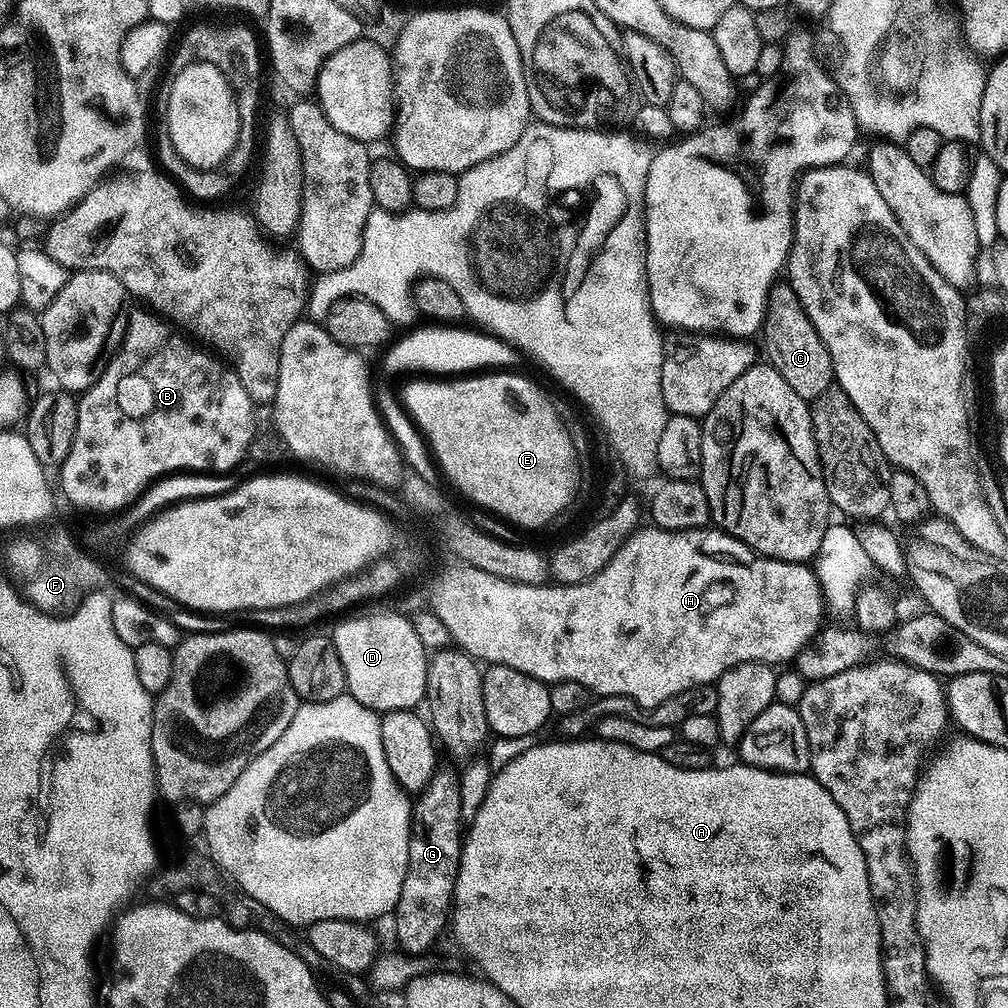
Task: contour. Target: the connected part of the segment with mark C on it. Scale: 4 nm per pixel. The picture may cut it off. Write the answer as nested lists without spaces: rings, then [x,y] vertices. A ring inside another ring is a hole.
[[[777,282],[768,291],[768,301],[764,311],[762,337],[764,336],[764,352],[767,363],[771,364],[786,383],[806,401],[814,401],[830,387],[833,387],[832,359],[830,350],[822,338],[818,338],[818,330],[814,330],[814,322],[802,310],[802,302],[798,302],[798,294],[794,294],[791,284]]]

